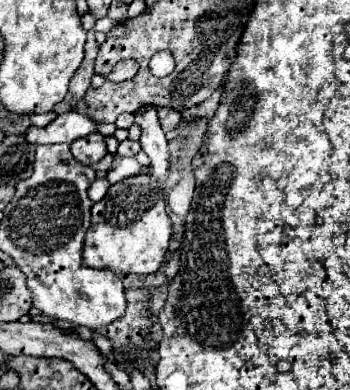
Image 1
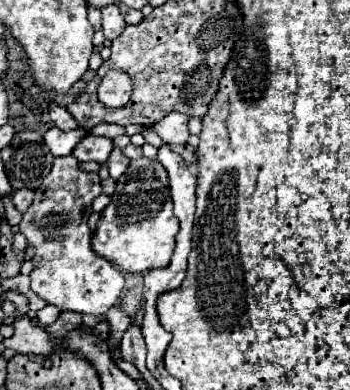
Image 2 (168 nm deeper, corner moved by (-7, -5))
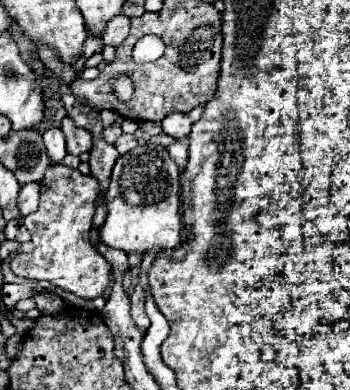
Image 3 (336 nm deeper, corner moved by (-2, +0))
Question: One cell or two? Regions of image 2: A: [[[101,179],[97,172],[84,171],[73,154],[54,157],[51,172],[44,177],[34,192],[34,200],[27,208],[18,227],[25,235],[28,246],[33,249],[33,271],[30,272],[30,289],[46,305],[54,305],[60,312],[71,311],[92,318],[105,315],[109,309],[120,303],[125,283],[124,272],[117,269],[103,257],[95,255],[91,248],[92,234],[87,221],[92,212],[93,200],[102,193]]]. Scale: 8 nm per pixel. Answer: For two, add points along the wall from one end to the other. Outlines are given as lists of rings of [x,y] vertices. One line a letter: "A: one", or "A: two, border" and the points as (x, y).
A: one

